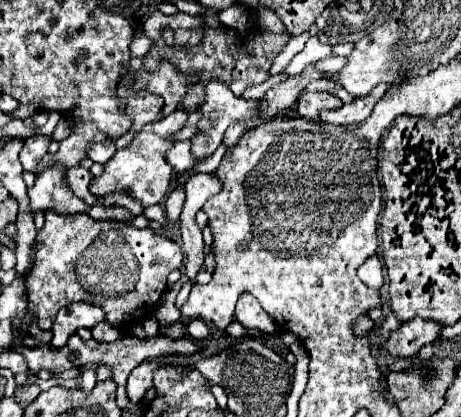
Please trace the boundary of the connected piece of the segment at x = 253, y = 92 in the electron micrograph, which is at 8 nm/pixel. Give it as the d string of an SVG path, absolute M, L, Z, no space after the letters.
M284 75L272 76L269 80L258 86L247 88L242 94L242 97L246 100L260 99L267 93L269 89L271 89L275 84L283 82L284 79L286 79Z

